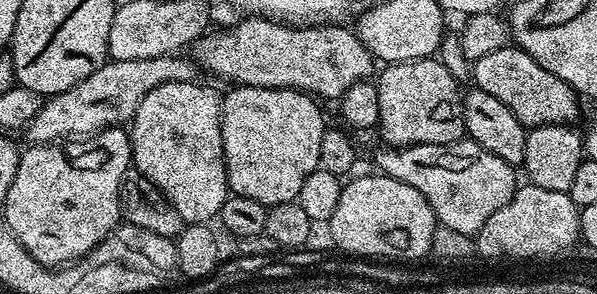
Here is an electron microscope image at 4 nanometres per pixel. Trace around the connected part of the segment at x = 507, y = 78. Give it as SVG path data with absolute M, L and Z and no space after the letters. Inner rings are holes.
M506 47L491 51L491 55L483 55L483 59L472 62L471 69L472 84L487 91L487 95L498 97L526 127L569 125L577 117L577 90L563 79L551 75L551 71L539 67L539 63L535 63L535 59L521 49Z

